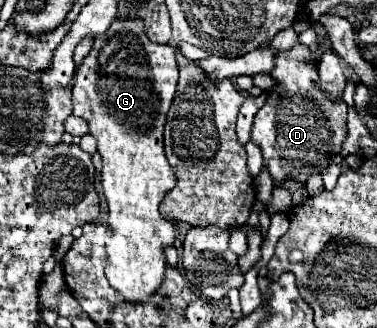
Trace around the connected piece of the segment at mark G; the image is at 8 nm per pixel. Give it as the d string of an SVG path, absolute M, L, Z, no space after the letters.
M116 19L104 35L94 39L92 53L82 61L76 75L76 85L72 89L72 115L82 117L90 125L90 133L98 141L98 153L102 155L102 189L110 207L110 239L106 243L108 251L108 265L106 277L110 285L128 299L146 301L150 299L164 279L164 245L174 243L174 225L166 221L158 205L164 195L176 185L174 169L170 167L164 155L164 121L168 107L176 93L178 83L178 65L176 65L176 51L172 45L158 45L152 43L146 33L142 21L120 21Z

